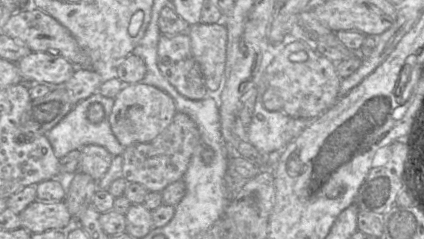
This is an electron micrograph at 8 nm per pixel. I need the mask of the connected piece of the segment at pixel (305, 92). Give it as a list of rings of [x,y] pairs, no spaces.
[[[291,41],[288,43],[269,64],[266,74],[269,87],[277,90],[283,99],[282,111],[292,118],[317,119],[339,99],[339,88],[342,79],[336,72],[336,63],[318,55],[301,41]]]

